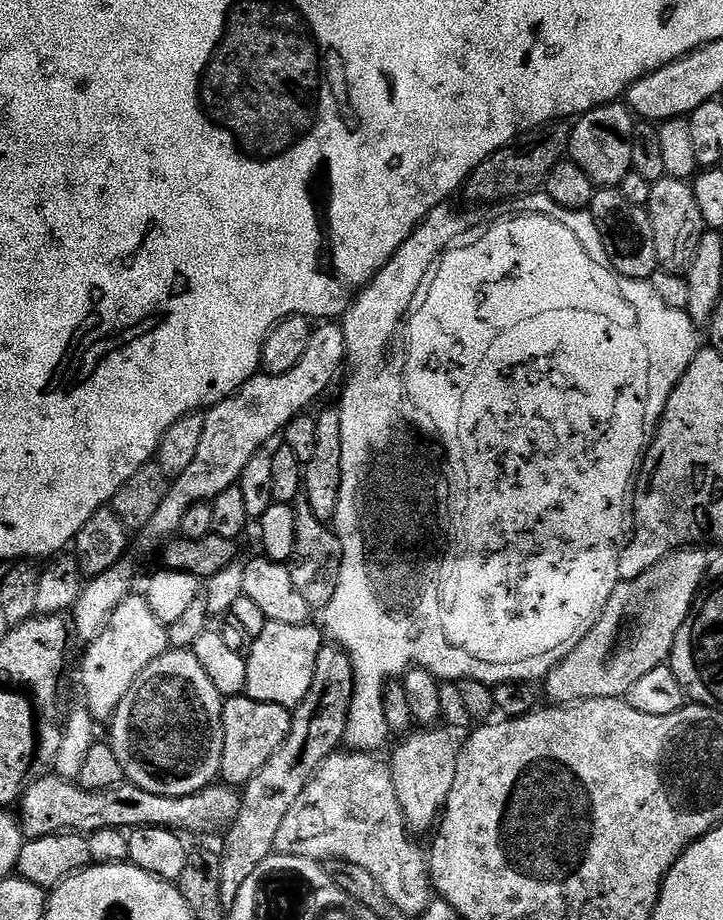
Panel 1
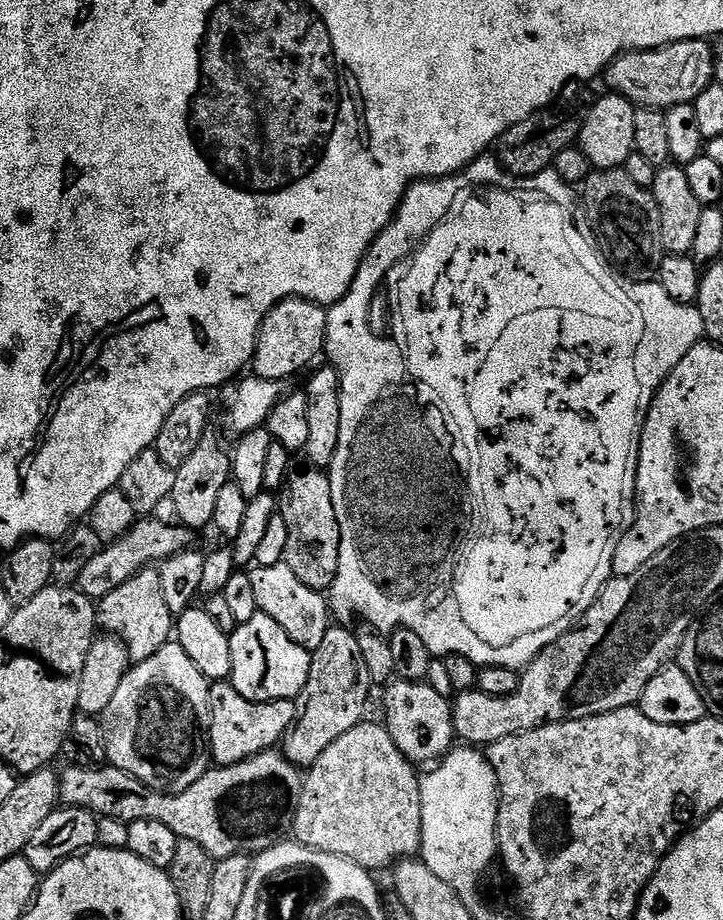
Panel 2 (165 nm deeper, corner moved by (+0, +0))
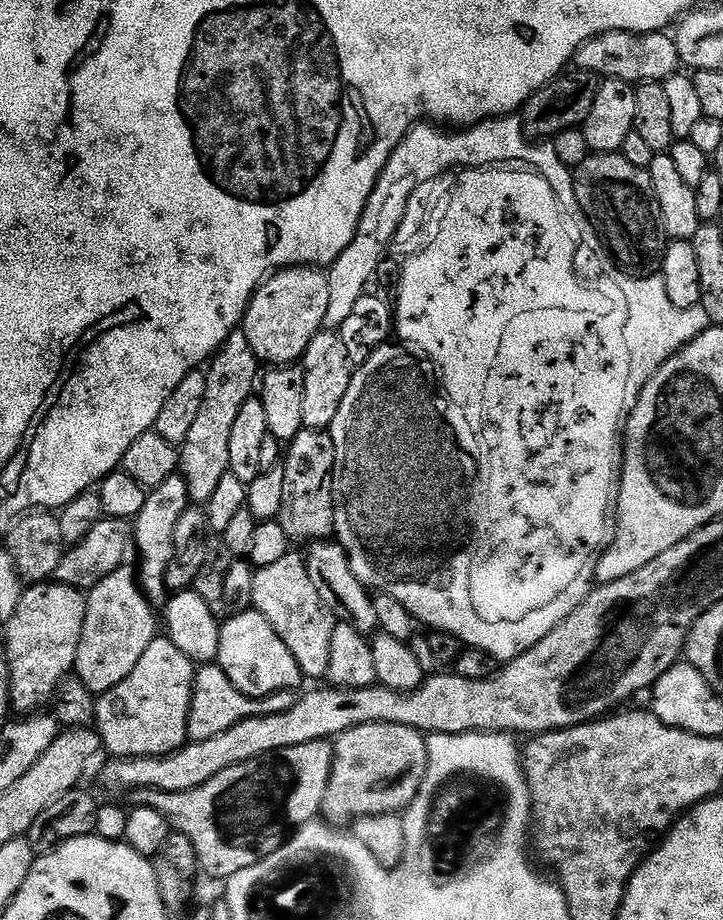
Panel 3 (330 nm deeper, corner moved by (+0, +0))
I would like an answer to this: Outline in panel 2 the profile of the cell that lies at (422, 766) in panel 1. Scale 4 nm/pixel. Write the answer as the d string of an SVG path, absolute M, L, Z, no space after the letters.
M396 678L387 685L386 691L386 727L390 738L394 738L394 744L398 750L402 750L404 756L413 764L423 766L427 760L439 761L452 751L457 734L452 725L452 704L449 697L438 694L438 690L434 690L424 680Z

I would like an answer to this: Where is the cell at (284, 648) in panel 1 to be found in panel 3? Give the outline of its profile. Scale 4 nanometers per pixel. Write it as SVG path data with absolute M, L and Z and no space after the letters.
M249 610L227 617L220 626L220 645L216 660L230 682L247 696L269 696L275 692L299 689L302 673L294 654L286 650L286 642L278 638L274 626L261 612Z

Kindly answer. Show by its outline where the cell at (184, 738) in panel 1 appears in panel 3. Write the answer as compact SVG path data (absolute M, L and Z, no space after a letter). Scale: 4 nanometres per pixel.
M158 638L150 642L129 676L97 699L94 727L100 733L103 751L112 758L169 756L184 747L189 743L188 715L195 680L194 661L182 654L172 640Z

